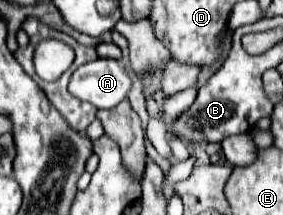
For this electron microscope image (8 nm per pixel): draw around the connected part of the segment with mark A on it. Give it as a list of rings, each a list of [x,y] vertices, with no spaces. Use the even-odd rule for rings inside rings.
[[[95,59],[73,73],[69,91],[97,109],[113,109],[129,95],[131,83],[129,71],[117,59]]]

